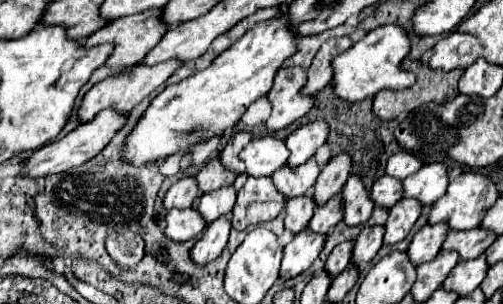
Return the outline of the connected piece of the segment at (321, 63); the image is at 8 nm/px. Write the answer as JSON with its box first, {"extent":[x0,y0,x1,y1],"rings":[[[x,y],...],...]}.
{"extent":[302,37,354,95],"rings":[[[336,37],[336,39],[330,39],[326,41],[318,55],[314,57],[310,69],[308,69],[308,83],[306,87],[302,89],[306,95],[314,95],[318,93],[322,87],[326,87],[330,81],[332,81],[332,61],[336,55],[340,55],[342,51],[346,51],[348,47],[352,47],[354,41],[350,37]]]}

